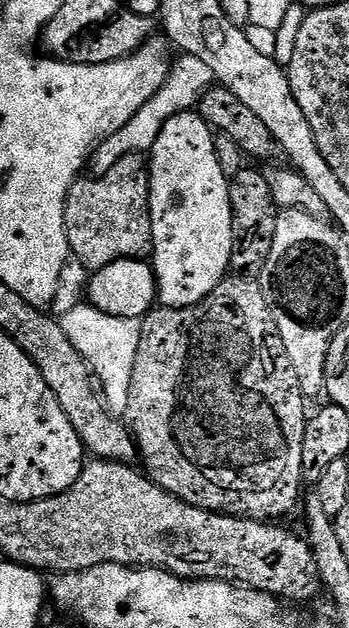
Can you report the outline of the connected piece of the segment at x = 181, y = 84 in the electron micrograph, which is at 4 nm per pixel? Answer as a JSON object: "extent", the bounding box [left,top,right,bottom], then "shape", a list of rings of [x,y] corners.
{"extent":[90,53,214,177],"shape":[[[181,53],[179,57],[177,62],[175,59],[171,63],[168,78],[162,84],[162,88],[158,88],[158,92],[154,92],[154,96],[150,96],[150,100],[146,100],[146,104],[142,104],[142,108],[138,108],[134,120],[128,121],[123,128],[118,128],[118,132],[114,132],[114,136],[106,139],[92,153],[90,159],[91,177],[106,176],[106,172],[110,172],[110,168],[114,168],[114,164],[118,164],[118,160],[131,154],[147,155],[154,148],[162,128],[166,128],[166,120],[170,120],[170,116],[189,113],[199,103],[208,87],[213,85],[214,79],[210,68],[206,68],[206,64],[202,64],[202,60],[186,53]]]}

